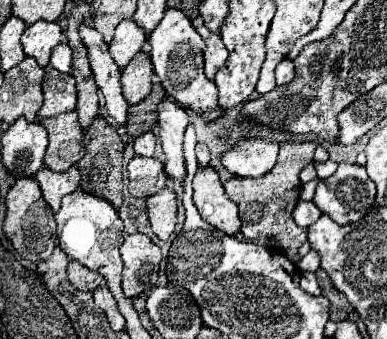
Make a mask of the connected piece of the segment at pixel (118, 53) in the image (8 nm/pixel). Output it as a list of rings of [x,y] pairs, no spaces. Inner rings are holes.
[[[126,18],[124,22],[120,22],[116,26],[116,34],[110,42],[110,54],[116,60],[116,64],[120,68],[124,68],[134,54],[138,54],[142,50],[146,42],[146,34],[144,30],[140,30],[140,26],[136,26],[134,18]]]

